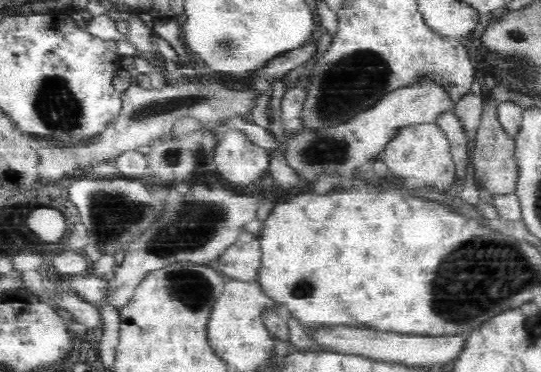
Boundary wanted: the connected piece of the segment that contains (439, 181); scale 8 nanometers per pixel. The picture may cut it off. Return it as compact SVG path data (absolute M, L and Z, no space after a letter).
M419 123L401 127L387 141L383 156L385 164L391 169L398 180L406 177L422 179L436 189L449 188L455 178L455 167L450 155L450 143L436 123Z

